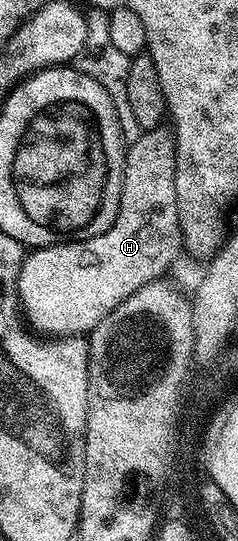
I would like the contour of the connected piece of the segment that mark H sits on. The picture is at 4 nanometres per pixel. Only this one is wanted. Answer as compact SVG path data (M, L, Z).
M161 126L141 131L138 142L127 145L124 154L124 177L120 191L120 205L113 224L102 234L89 240L70 240L66 244L51 244L45 248L33 248L25 255L20 267L16 287L18 303L23 319L33 333L45 332L48 338L80 338L117 308L130 294L142 286L161 279L164 271L182 252L182 233L178 198L174 178L176 177L176 138L167 127Z

